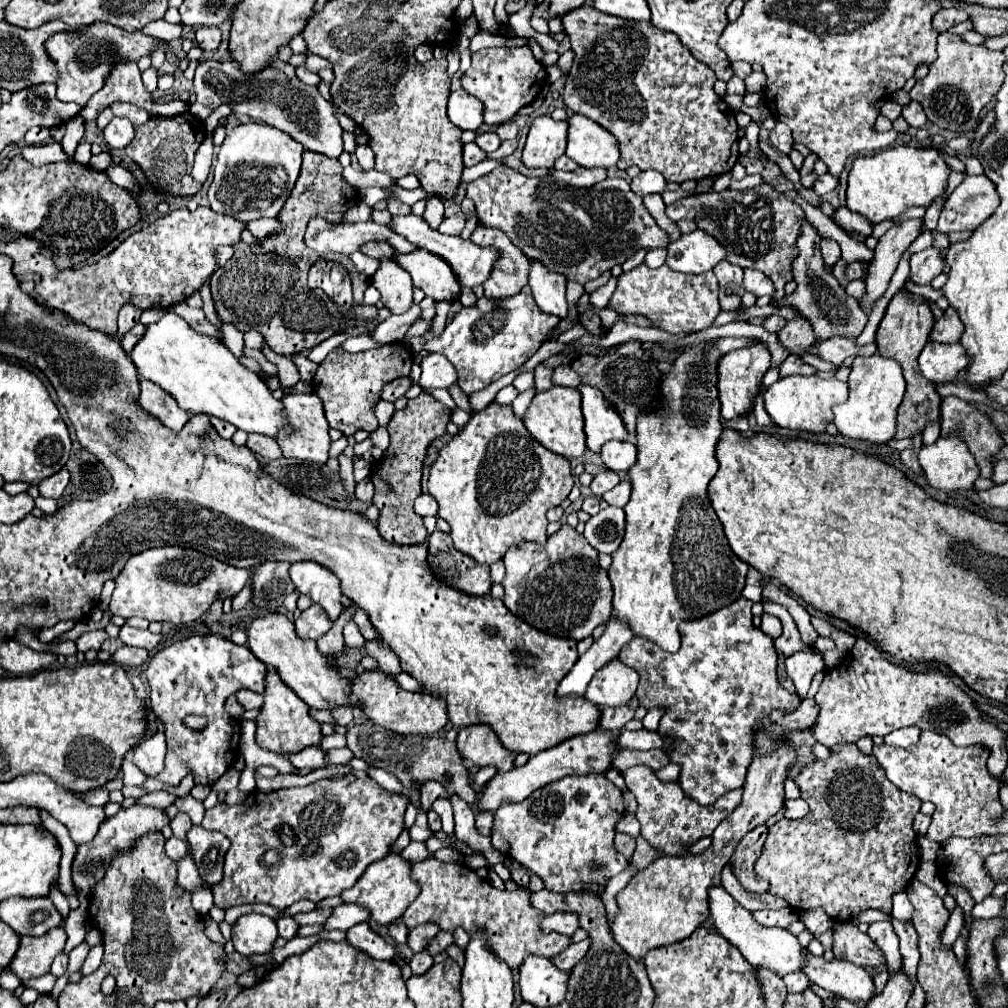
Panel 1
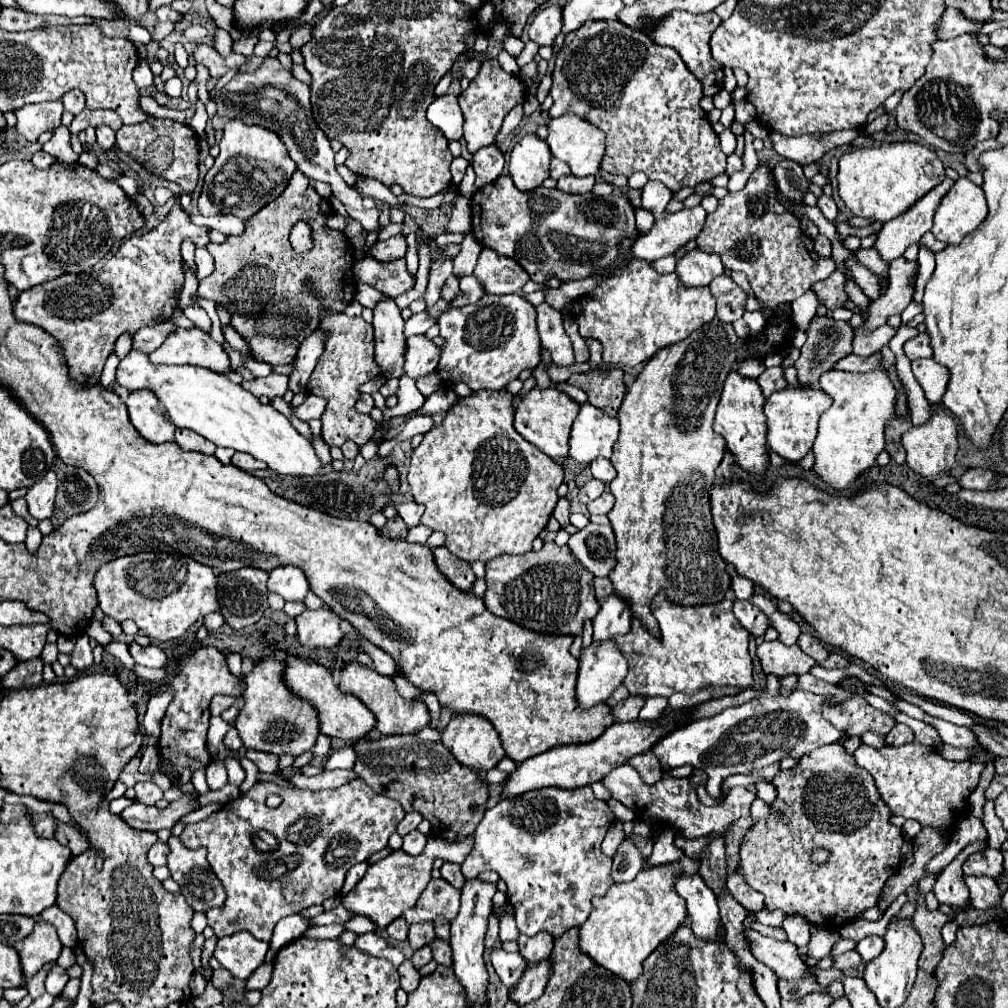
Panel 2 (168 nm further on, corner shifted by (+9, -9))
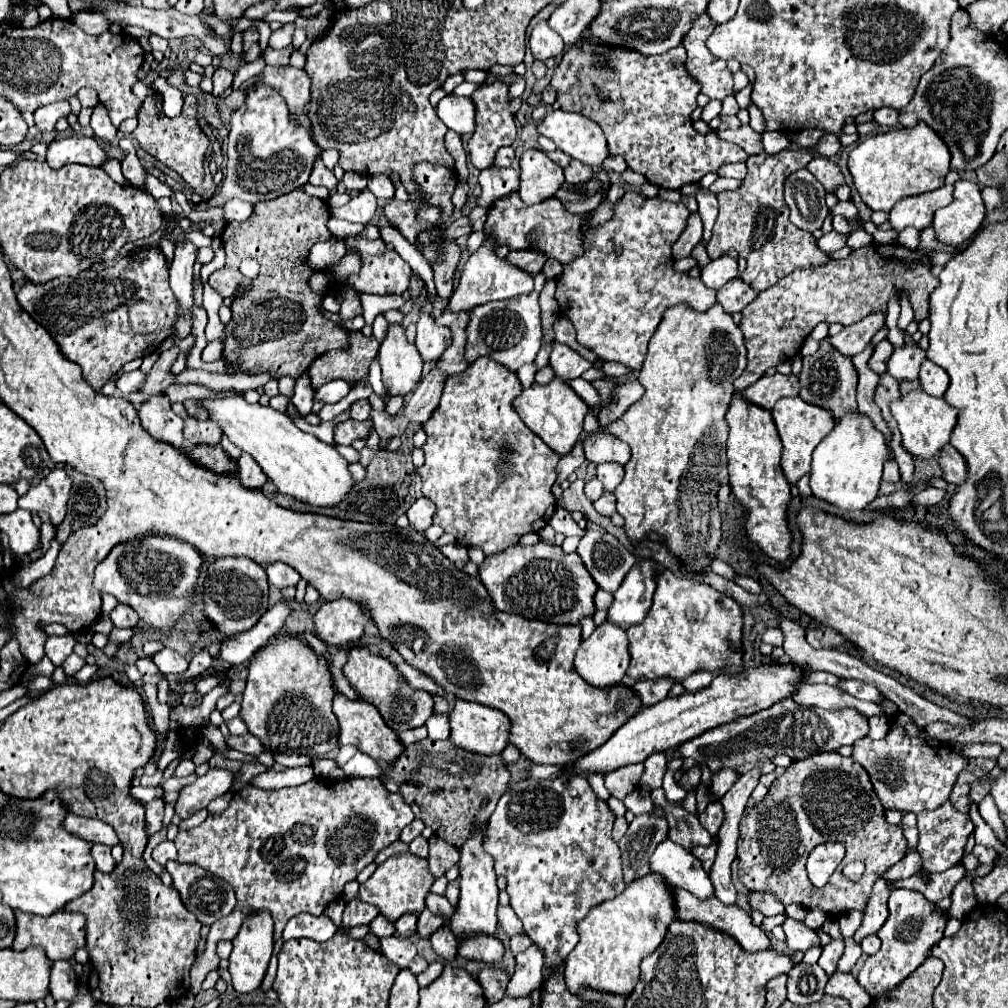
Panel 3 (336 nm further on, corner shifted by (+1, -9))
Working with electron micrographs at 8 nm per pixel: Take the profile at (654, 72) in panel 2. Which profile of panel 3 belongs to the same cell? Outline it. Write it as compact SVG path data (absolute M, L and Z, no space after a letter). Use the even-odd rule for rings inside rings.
M584 40L576 42L572 50L568 50L558 64L552 86L558 92L558 102L566 112L578 112L586 118L598 122L608 140L610 154L624 156L630 170L644 174L648 182L660 188L682 188L688 182L698 182L708 172L716 172L720 166L730 162L746 162L748 154L726 140L720 140L716 134L698 134L692 128L690 112L698 106L696 96L700 94L698 82L688 76L684 68L686 50L682 46L660 54L660 56L642 56L638 52L626 48L612 48L606 44L588 44ZM596 90L608 92L610 100L600 100Z

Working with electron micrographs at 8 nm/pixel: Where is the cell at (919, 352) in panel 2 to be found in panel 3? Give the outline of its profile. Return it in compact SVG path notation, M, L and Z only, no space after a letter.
M906 344L904 348L894 348L894 354L890 356L886 372L890 376L894 376L898 380L898 384L904 380L908 380L908 382L918 380L918 370L920 370L920 364L924 358L926 358L926 352L918 346Z

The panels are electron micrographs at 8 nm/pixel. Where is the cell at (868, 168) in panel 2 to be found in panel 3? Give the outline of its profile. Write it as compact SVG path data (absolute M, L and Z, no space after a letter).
M918 122L912 128L894 128L860 142L848 156L848 170L868 208L888 212L904 196L940 188L944 176L950 172L950 152L930 126Z

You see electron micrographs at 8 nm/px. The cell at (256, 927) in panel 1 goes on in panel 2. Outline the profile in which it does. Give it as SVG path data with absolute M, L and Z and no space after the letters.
M236 932L218 940L214 956L226 970L232 972L232 976L248 980L252 972L264 962L266 952L266 942L256 940L250 932Z

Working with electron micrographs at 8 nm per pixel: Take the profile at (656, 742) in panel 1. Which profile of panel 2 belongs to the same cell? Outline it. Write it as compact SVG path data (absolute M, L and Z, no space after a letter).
M794 690L786 698L760 696L738 708L726 708L712 718L694 720L686 726L680 726L660 738L650 750L660 760L662 768L690 764L694 768L708 770L710 766L708 794L712 798L718 798L720 794L716 792L716 788L724 778L732 774L750 774L754 770L776 764L786 756L802 758L806 752L818 746L838 742L842 738L842 732L822 718L820 700L820 696L806 690Z

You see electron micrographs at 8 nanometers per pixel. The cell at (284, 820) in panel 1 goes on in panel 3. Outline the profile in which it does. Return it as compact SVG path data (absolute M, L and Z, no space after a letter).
M314 778L306 784L282 790L262 790L248 784L240 792L234 792L228 808L222 814L208 814L208 818L200 826L180 830L174 838L174 844L178 848L178 862L196 864L226 880L234 888L238 900L228 918L222 918L210 926L205 953L196 957L190 970L190 991L197 995L206 974L210 970L218 970L220 958L214 956L216 944L220 940L232 940L248 914L256 910L270 910L274 918L274 938L282 938L282 930L292 916L298 916L302 912L320 916L326 904L340 898L344 886L354 880L358 872L368 866L382 848L396 842L402 828L408 826L412 820L414 814L404 798L400 794L390 794L378 778Z

